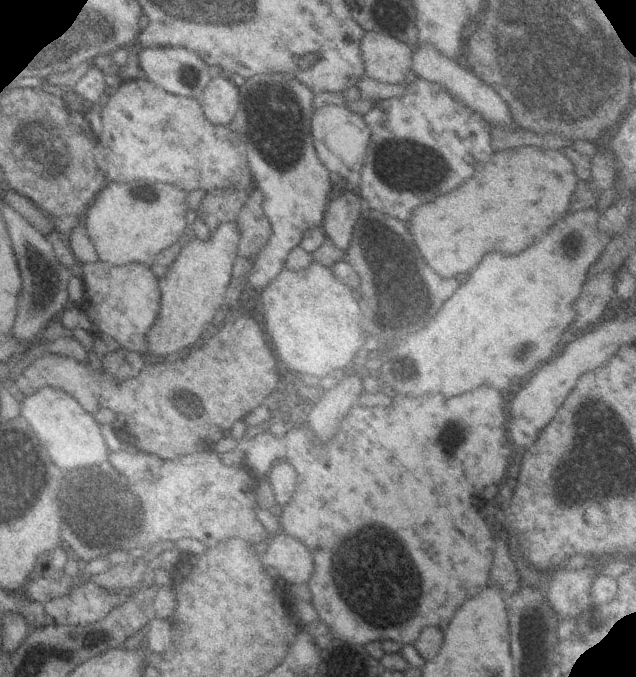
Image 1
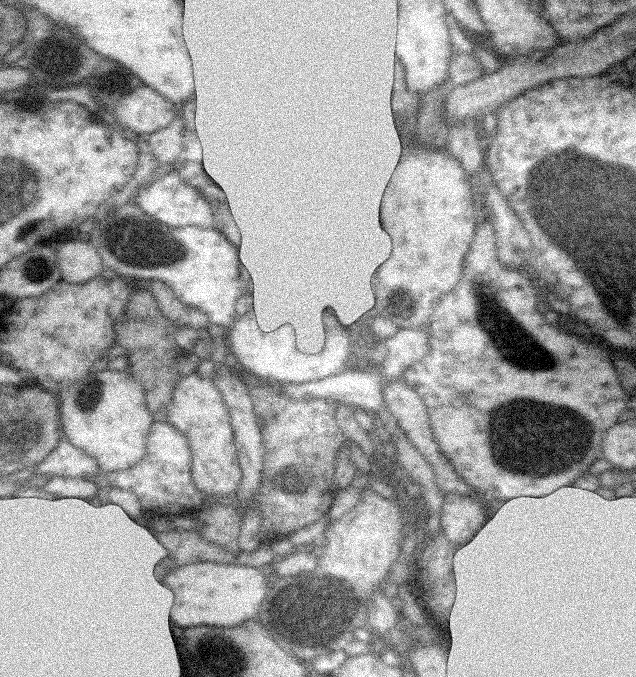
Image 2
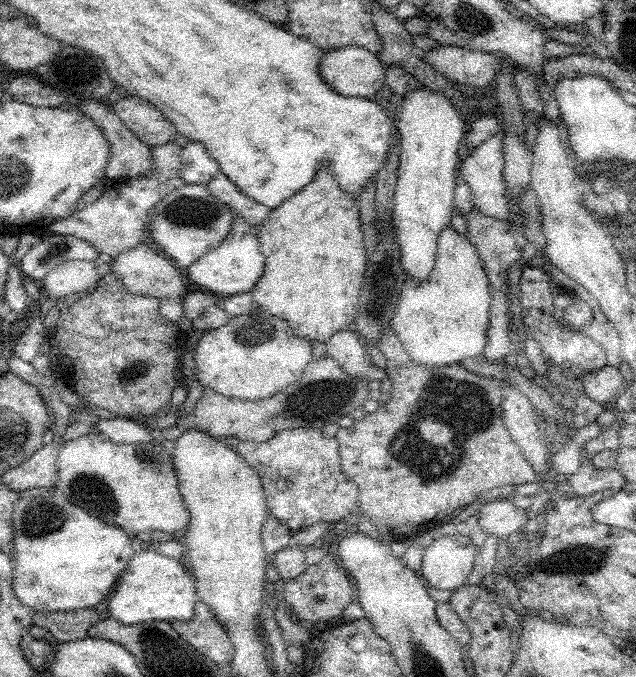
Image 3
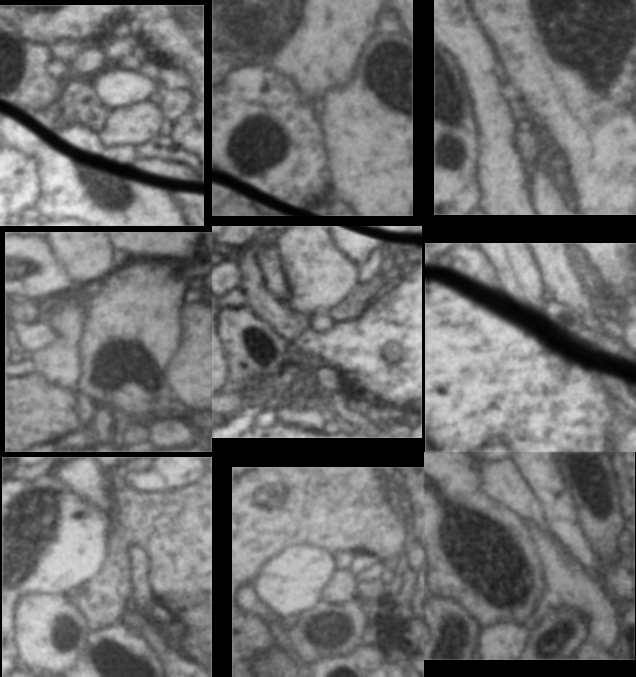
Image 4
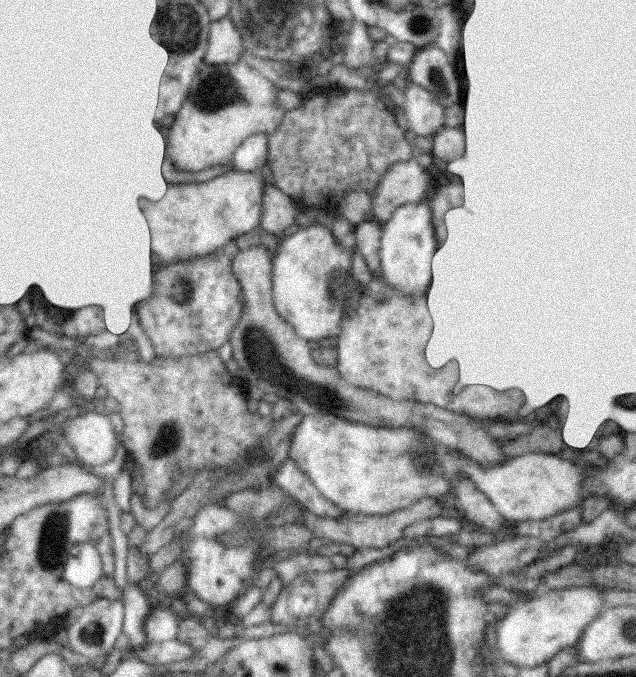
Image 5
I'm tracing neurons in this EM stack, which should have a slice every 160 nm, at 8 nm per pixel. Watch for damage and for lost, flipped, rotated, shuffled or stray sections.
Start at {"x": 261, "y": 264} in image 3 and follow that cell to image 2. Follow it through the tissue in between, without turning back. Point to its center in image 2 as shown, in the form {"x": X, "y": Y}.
{"x": 202, "y": 267}

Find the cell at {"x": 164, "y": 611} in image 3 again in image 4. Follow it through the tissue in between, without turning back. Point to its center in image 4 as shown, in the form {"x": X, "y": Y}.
{"x": 292, "y": 582}

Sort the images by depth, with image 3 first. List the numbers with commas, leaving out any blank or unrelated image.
3, 5, 2, 1, 4

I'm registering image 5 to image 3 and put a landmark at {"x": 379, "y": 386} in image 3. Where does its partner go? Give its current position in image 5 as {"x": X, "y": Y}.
{"x": 261, "y": 391}

